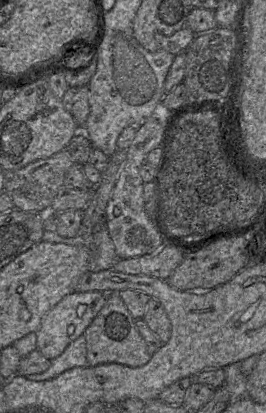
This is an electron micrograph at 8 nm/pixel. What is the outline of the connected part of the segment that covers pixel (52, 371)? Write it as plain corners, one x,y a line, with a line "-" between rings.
83,334
70,343
60,356
52,359
46,371
27,375
26,378
31,381
44,381
52,379
69,369
87,366
86,341

